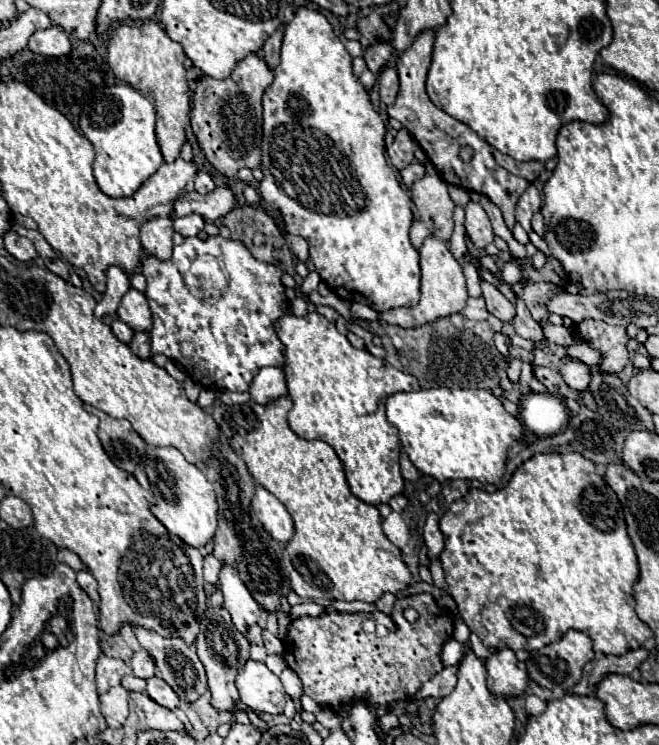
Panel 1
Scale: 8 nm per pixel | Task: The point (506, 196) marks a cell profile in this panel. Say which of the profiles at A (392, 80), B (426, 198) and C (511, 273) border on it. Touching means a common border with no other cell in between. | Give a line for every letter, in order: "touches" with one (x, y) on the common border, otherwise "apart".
A: touches (398, 83)
B: touches (443, 179)
C: apart

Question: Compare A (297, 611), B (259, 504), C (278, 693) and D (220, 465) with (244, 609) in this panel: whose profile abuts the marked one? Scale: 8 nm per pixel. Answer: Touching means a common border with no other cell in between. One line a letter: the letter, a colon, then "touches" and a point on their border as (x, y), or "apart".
A: apart
B: apart
C: apart
D: touches (246, 586)

